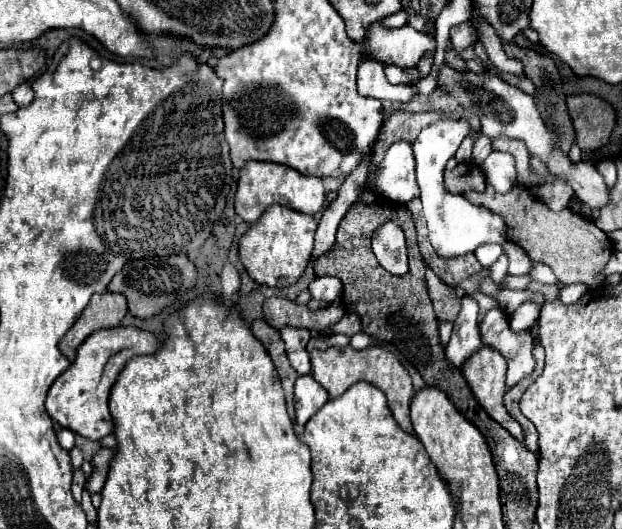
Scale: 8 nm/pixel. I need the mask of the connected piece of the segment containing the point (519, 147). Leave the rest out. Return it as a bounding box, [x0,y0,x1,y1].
[492,138,530,186]

